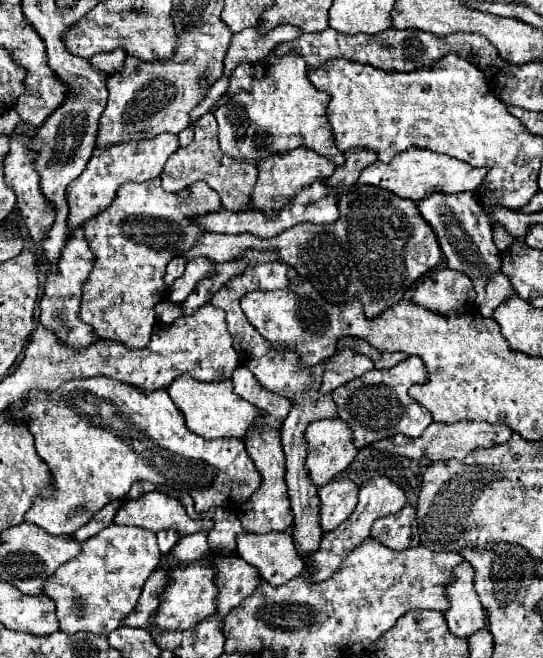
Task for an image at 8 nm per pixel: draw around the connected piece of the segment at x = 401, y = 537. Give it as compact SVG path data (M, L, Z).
M406 504L400 512L390 514L386 518L378 518L372 524L370 536L380 544L386 544L388 548L394 548L398 552L402 548L412 548L414 544L420 544L416 510L410 504Z

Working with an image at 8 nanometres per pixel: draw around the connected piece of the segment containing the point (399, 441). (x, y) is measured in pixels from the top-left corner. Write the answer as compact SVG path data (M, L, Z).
M460 420L454 424L444 424L444 422L432 422L422 436L418 438L406 438L402 434L396 434L392 438L384 438L378 440L376 444L372 444L378 450L386 450L390 454L398 454L398 456L406 456L406 458L428 458L430 462L434 460L462 460L466 458L474 448L486 448L486 446L496 446L496 444L504 444L508 438L512 436L512 430L502 426L502 424L488 424L488 422L470 422L470 420Z

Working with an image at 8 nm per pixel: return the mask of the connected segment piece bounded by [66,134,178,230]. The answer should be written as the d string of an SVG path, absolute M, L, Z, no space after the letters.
M160 134L152 140L140 140L140 142L122 142L122 144L108 146L104 150L94 148L92 158L86 164L84 172L66 190L66 198L68 198L68 206L70 206L70 224L68 224L68 228L76 230L88 218L92 218L98 212L102 212L104 208L108 208L110 202L116 196L116 190L124 182L128 182L128 180L144 182L144 180L160 176L166 160L176 150L178 150L178 136L176 134Z

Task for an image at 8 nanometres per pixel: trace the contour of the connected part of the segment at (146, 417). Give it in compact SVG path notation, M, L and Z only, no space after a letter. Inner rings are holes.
M104 376L68 380L54 392L30 392L24 400L24 412L30 420L30 432L36 438L36 452L48 464L54 484L54 494L50 498L42 500L42 496L34 496L24 522L38 524L46 532L70 534L78 530L108 502L124 498L136 480L150 480L190 494L198 512L214 506L226 506L234 511L234 506L248 500L260 486L260 474L246 454L244 440L206 440L190 432L184 424L184 416L178 412L166 390L146 394L132 384Z

